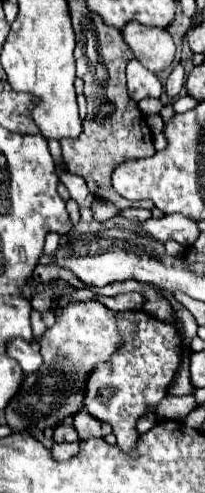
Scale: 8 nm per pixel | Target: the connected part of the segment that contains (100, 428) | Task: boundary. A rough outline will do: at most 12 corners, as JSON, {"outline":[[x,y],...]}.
{"outline":[[84,408],[74,416],[80,440],[104,438],[112,426]]}

